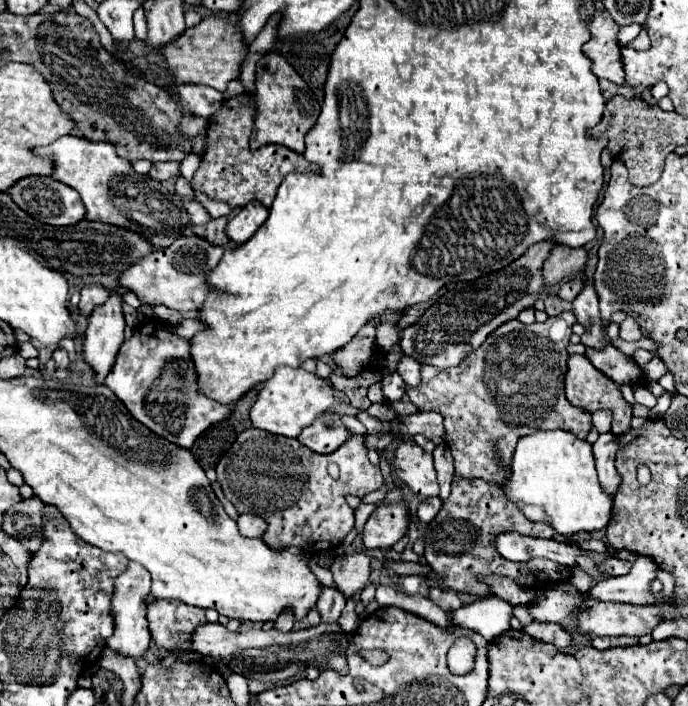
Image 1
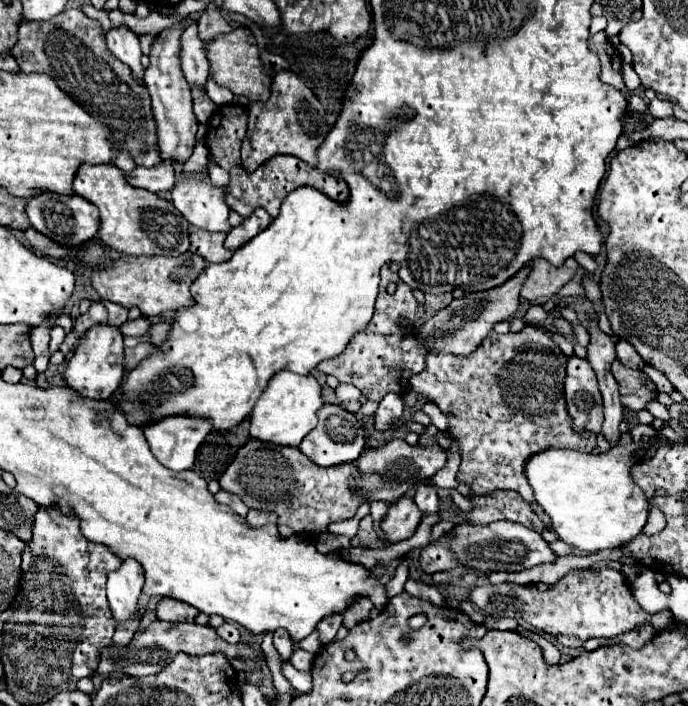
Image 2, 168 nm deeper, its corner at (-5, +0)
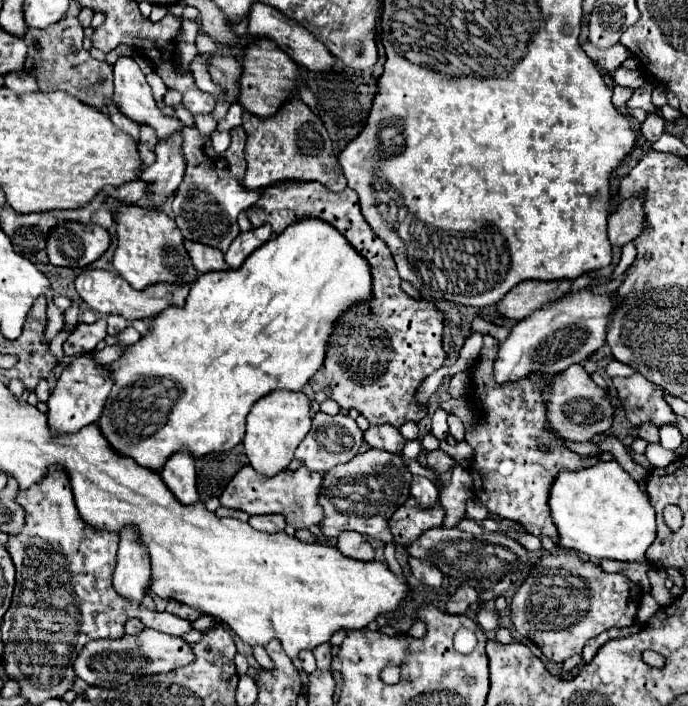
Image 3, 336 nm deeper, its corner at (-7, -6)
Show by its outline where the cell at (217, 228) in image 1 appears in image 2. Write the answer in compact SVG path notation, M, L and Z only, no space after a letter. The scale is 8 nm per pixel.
M191 230L191 252L203 256L209 264L211 262L227 262L231 258L231 250L225 250L225 234L209 234L205 230Z

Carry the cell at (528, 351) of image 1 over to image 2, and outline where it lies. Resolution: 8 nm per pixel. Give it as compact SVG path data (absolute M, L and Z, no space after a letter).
M529 324L517 334L491 332L481 342L481 346L469 356L453 356L447 352L431 350L427 354L427 368L421 374L415 374L409 382L413 392L417 392L419 396L427 396L431 402L439 406L439 410L449 420L451 436L461 442L461 466L457 472L457 480L467 484L477 496L487 496L495 490L519 492L523 500L533 508L533 512L541 516L545 530L553 530L553 526L549 522L549 516L537 506L533 488L529 486L527 476L523 472L525 462L531 456L549 448L571 448L579 452L591 452L597 446L593 432L575 434L569 426L569 414L565 410L563 400L565 366L567 356L553 342L551 334Z

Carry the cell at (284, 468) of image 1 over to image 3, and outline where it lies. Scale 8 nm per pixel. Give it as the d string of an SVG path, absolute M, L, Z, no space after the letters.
M249 464L243 466L233 478L231 484L221 494L221 506L225 508L237 508L247 514L283 514L287 518L287 524L293 528L311 528L321 524L323 520L323 508L319 504L319 492L323 486L323 474L309 472L307 468L297 468L295 472L283 470L277 476L265 478L259 476Z

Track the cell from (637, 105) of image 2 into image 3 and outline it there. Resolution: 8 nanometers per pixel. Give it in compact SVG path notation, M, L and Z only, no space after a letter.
M653 112L647 114L647 118L641 124L641 134L647 138L647 142L655 142L665 132L665 120Z

